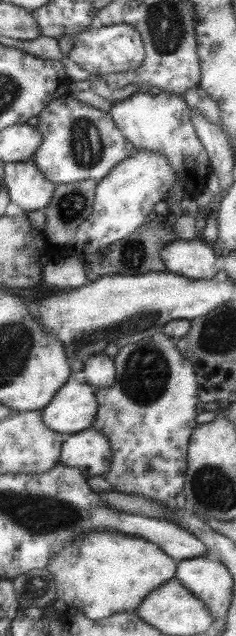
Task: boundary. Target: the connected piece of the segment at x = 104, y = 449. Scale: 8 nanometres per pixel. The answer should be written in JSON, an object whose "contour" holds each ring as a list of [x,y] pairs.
{"contour":[[[92,428],[71,433],[63,439],[59,464],[80,470],[86,478],[102,476],[110,462],[108,441]]]}

